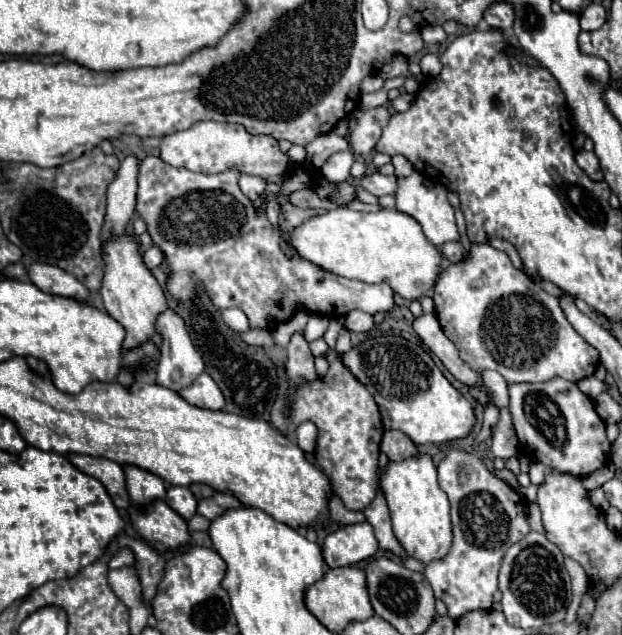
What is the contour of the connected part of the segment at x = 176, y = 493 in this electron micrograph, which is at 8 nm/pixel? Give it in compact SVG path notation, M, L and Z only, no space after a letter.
M168 486L166 488L166 498L164 502L178 512L184 520L190 520L196 514L196 498L186 486Z

